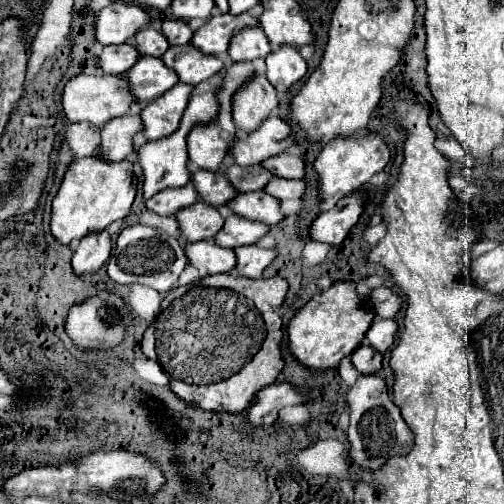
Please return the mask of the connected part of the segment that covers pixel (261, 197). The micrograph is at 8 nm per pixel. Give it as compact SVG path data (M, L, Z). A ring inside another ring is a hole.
M265 191L239 193L233 201L229 201L227 207L241 217L247 217L251 221L261 221L267 225L277 225L279 221L285 219L285 215L281 213L281 201Z

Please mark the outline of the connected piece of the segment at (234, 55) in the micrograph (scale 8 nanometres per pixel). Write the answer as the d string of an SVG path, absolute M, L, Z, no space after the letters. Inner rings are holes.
M243 29L239 31L229 45L229 57L237 61L253 61L257 57L267 57L271 53L269 39L265 37L263 29Z

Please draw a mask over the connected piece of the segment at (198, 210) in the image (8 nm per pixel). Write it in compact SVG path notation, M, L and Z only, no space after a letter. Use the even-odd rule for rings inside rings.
M197 201L195 205L181 209L177 213L177 219L181 223L183 235L191 243L203 241L203 239L213 239L219 233L221 225L225 223L221 213L215 207L205 205L205 201Z

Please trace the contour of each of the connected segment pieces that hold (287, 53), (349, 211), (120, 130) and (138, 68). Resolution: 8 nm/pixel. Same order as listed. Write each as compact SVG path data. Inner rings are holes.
M285 45L267 57L267 79L279 91L285 93L293 83L303 79L307 63L297 49Z
M357 193L343 197L331 211L323 211L317 217L317 221L311 227L311 237L315 241L339 245L349 235L351 227L359 221L363 209L365 201Z
M123 115L111 119L101 131L101 145L97 153L101 159L123 161L127 155L135 153L133 137L143 131L139 115Z
M141 57L129 69L127 79L129 79L133 95L137 97L141 107L145 107L153 99L161 97L165 91L169 91L179 81L177 73L173 73L173 69L169 69L157 57Z

